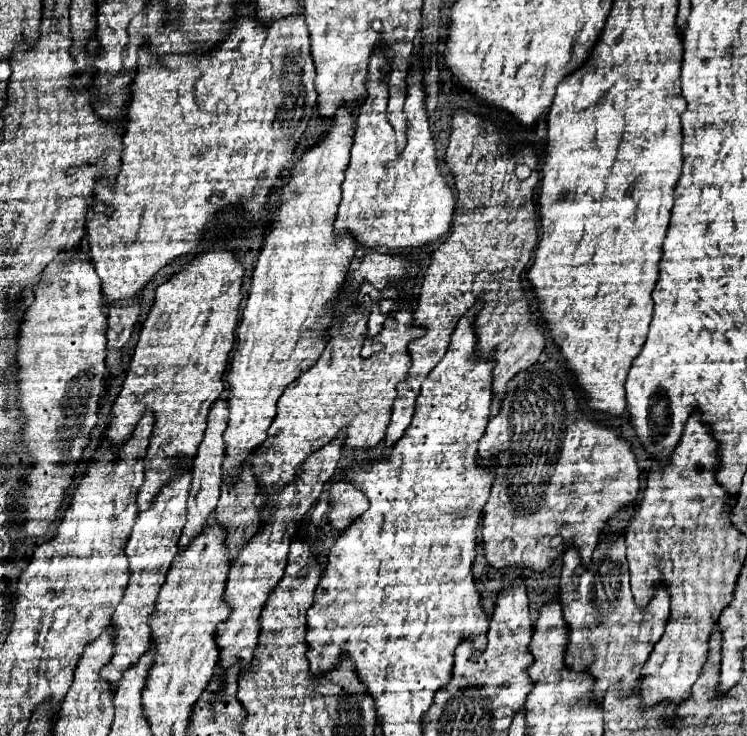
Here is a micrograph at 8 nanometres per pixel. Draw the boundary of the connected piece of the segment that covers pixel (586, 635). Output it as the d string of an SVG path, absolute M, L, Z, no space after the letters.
M603 534L597 550L593 552L591 566L579 562L577 548L565 552L561 574L561 602L571 636L565 656L567 666L571 666L573 670L587 668L595 676L597 700L603 700L605 690L615 682L621 682L623 696L631 694L637 678L641 676L641 668L653 652L653 646L661 638L669 618L667 586L655 586L653 600L645 608L639 608L629 588L625 534Z

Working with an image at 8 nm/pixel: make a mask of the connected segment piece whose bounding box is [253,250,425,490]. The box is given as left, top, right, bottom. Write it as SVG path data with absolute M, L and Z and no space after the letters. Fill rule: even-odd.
M367 250L359 258L359 266L349 270L345 284L327 306L331 310L331 326L327 328L329 340L323 354L285 388L277 404L277 416L269 428L269 436L261 444L261 454L257 452L253 458L253 472L265 490L277 490L291 482L301 462L317 448L331 442L343 426L347 426L345 444L349 448L373 448L385 438L397 384L407 378L413 364L407 344L423 336L425 328L413 326L413 310L407 300L397 300L399 310L395 310L395 300L379 300L379 309L387 314L387 320L379 336L375 336L375 342L383 348L369 358L361 358L361 348L367 338L367 304L359 304L355 296L359 294L359 284L365 282L373 284L377 290L399 286L401 278L407 276L409 270L409 256L383 254L377 250Z

